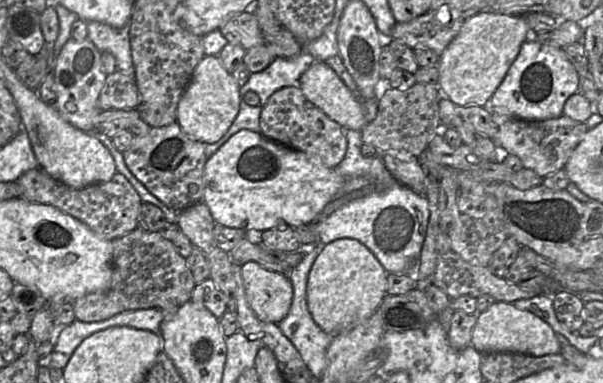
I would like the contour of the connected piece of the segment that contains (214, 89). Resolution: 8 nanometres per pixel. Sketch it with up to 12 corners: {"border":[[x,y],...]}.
{"border":[[204,56],[176,122],[213,144],[240,108],[240,87],[218,56]]}

